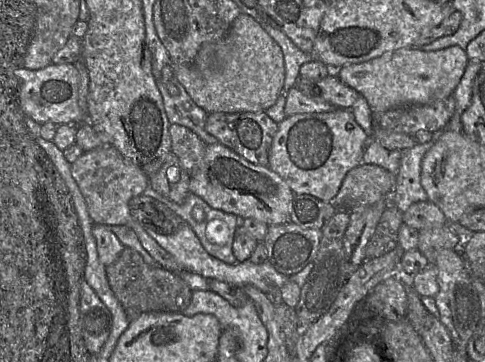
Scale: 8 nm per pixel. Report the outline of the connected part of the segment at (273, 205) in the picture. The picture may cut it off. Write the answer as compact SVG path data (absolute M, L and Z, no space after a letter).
M218 143L206 146L205 154L190 174L189 189L210 207L241 219L254 218L271 225L291 222L291 207L295 193L268 166L256 165Z

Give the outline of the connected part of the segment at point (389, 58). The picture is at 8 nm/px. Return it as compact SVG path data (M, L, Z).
M459 46L436 51L408 47L386 52L366 62L345 65L332 73L363 95L372 112L379 113L401 105L427 104L447 98L459 85L468 63L466 51Z

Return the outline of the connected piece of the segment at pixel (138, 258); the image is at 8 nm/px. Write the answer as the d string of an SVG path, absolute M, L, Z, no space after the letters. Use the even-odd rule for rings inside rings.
M128 247L106 267L106 276L113 294L130 321L148 312L182 313L192 300L192 289L178 274L160 266L148 265L141 254Z

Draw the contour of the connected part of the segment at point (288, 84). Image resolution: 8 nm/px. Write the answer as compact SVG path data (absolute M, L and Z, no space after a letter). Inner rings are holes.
M262 23L262 26L282 49L285 63L284 93L286 93L291 88L295 87L300 77L300 68L302 65L312 61L314 58L311 54L305 53L299 49L282 31L267 23Z

